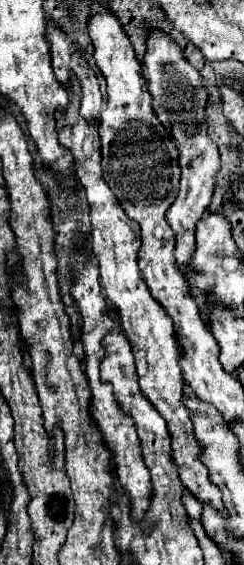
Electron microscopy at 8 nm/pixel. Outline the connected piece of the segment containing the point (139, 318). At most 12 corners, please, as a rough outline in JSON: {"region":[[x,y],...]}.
{"region":[[79,86],[59,142],[91,206],[105,298],[187,490],[227,516],[183,402],[181,346],[139,268],[139,226],[103,180]]}

